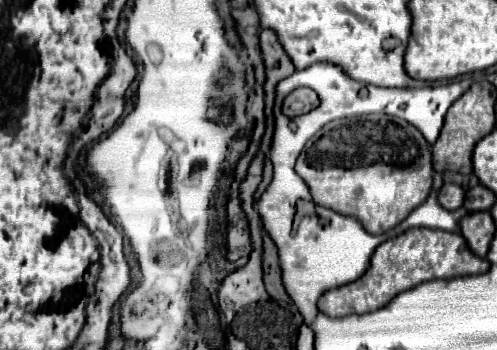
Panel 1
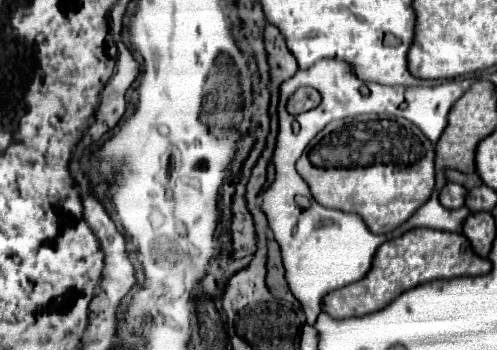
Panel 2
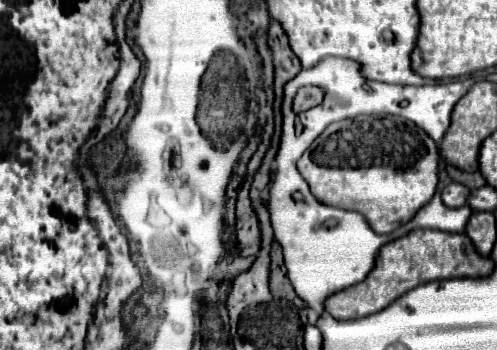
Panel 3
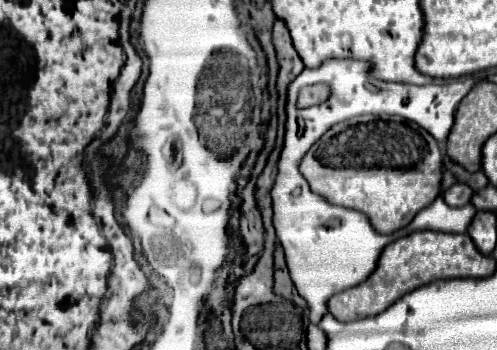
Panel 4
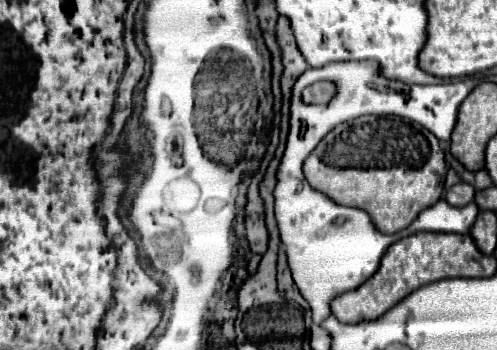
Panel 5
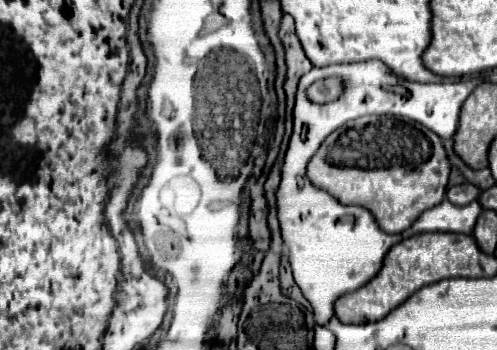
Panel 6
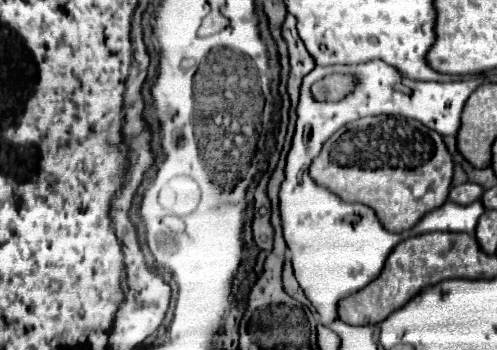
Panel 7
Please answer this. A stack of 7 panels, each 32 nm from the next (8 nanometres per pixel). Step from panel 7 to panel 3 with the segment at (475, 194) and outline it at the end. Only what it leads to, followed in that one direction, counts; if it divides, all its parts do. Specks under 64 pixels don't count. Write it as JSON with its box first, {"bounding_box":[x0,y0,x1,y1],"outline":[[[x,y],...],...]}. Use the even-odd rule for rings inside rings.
{"bounding_box":[442,182,470,208],"outline":[[[452,182],[450,186],[442,190],[442,202],[450,208],[464,206],[468,202],[468,196],[470,196],[470,188],[464,184],[456,184],[456,182]]]}

